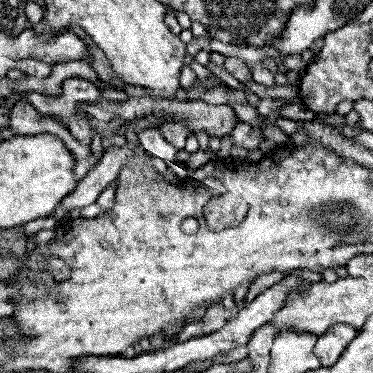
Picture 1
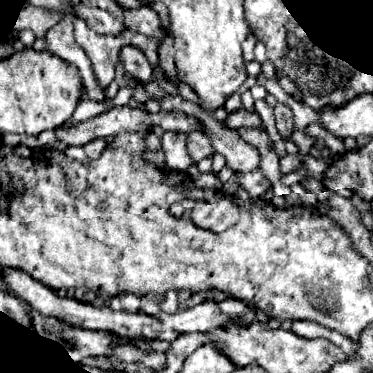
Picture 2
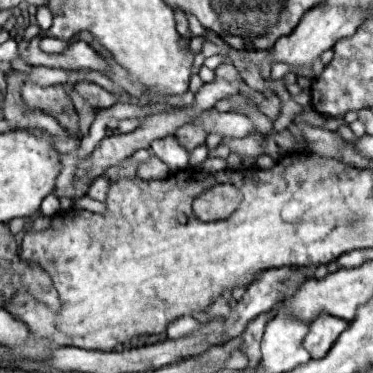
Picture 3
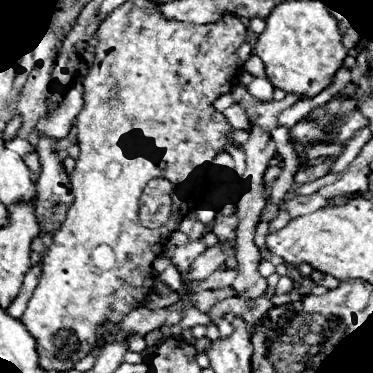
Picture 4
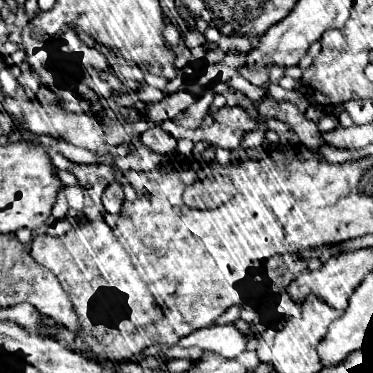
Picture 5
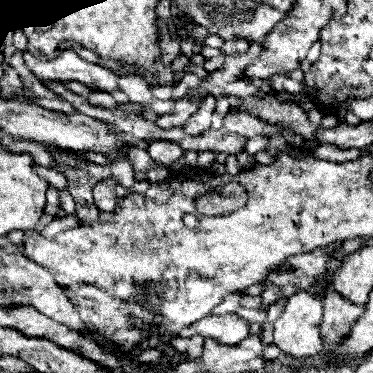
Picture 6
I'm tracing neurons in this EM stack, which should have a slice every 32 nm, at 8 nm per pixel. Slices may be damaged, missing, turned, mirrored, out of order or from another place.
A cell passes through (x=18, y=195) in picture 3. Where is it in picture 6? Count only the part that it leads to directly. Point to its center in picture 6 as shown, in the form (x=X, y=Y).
(x=2, y=193)

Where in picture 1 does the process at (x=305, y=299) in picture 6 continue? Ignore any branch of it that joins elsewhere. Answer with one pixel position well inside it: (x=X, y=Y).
(x=291, y=354)

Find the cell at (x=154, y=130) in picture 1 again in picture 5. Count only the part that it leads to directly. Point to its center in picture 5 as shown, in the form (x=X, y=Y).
(x=158, y=139)

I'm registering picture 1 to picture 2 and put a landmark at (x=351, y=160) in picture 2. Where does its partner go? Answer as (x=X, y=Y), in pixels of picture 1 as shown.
(x=316, y=71)

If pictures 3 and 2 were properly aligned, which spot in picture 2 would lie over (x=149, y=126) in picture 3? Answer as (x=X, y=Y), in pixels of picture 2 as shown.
(x=171, y=117)

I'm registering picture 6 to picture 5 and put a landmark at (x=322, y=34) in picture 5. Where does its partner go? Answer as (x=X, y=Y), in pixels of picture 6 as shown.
(x=321, y=34)

